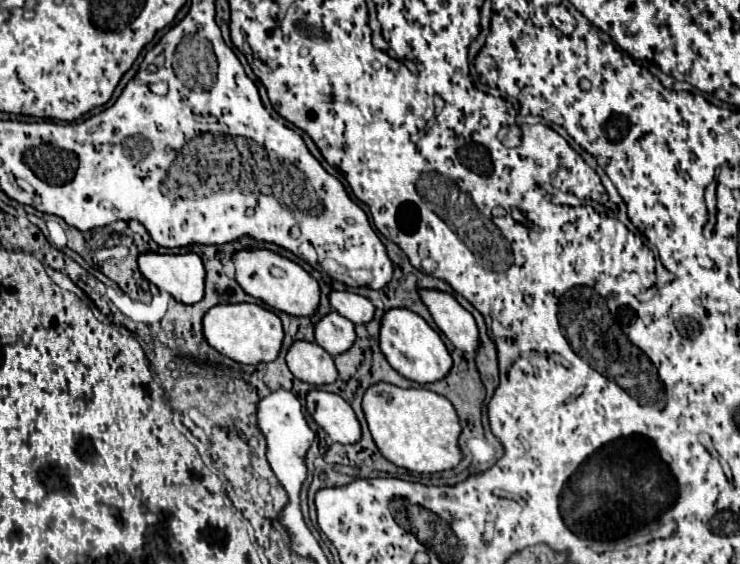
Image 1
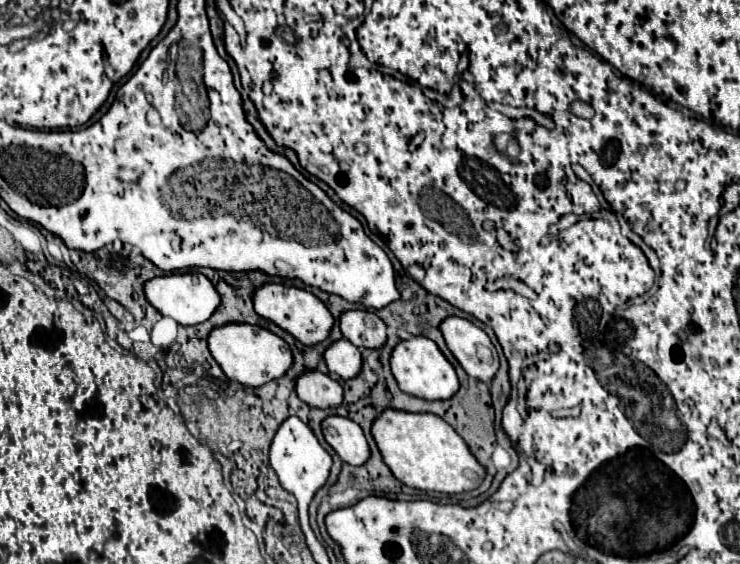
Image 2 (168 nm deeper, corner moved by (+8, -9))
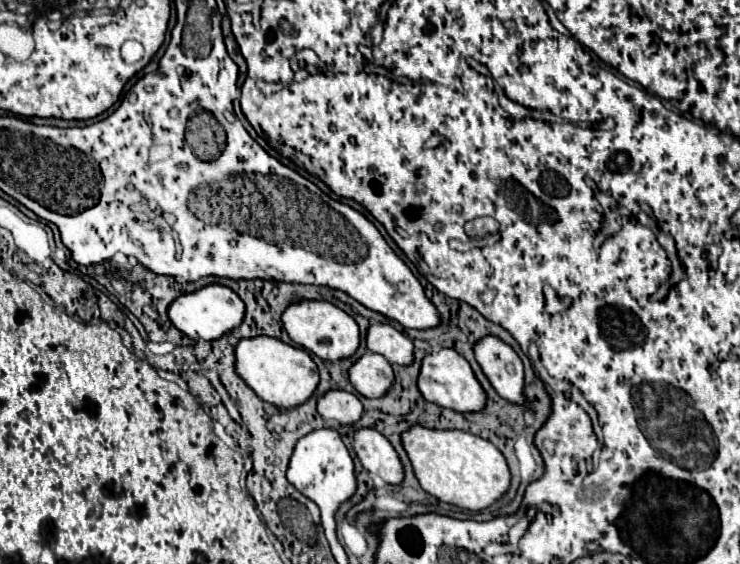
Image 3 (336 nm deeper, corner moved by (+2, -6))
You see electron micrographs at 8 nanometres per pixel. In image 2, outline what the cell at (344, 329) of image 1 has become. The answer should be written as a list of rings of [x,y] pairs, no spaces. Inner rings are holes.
[[[345,338],[327,348],[325,362],[327,362],[329,372],[341,380],[351,380],[359,376],[363,368],[363,358],[361,358],[359,348],[355,348]]]

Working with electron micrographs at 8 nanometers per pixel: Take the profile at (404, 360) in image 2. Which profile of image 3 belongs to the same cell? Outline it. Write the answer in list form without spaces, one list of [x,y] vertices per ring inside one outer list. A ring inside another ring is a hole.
[[[443,347],[437,353],[427,353],[421,361],[417,387],[427,401],[437,403],[441,407],[449,407],[449,409],[459,411],[459,413],[481,411],[485,405],[485,393],[483,393],[479,381],[475,379],[469,363],[455,349]]]

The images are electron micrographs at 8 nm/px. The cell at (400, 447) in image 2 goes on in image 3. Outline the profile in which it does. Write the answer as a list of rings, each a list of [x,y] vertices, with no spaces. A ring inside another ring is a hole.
[[[411,425],[401,433],[401,443],[407,451],[419,485],[445,503],[479,511],[495,503],[509,489],[511,473],[505,457],[493,443],[477,435],[459,429],[431,429],[425,425]]]

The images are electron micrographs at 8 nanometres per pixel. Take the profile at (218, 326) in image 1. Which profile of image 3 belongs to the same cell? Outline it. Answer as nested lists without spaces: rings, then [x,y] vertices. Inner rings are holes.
[[[267,335],[241,339],[235,345],[235,371],[263,401],[277,407],[293,407],[305,403],[319,383],[317,365],[305,349],[287,345],[281,339]]]

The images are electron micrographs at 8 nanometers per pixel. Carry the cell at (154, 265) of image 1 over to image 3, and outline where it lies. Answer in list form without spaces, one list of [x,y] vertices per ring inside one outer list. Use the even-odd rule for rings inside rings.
[[[209,283],[193,293],[183,293],[179,295],[167,309],[171,323],[185,333],[191,339],[205,339],[205,341],[213,341],[217,337],[221,337],[223,333],[231,331],[233,327],[237,327],[241,323],[241,313],[243,313],[245,305],[239,299],[239,295],[223,285],[217,283]]]

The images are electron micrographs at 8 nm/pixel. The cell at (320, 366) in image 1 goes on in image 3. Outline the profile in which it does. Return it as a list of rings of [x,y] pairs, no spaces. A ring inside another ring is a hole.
[[[329,389],[325,395],[317,399],[317,413],[327,421],[347,425],[355,423],[361,417],[363,405],[353,393],[347,393],[343,389]]]

